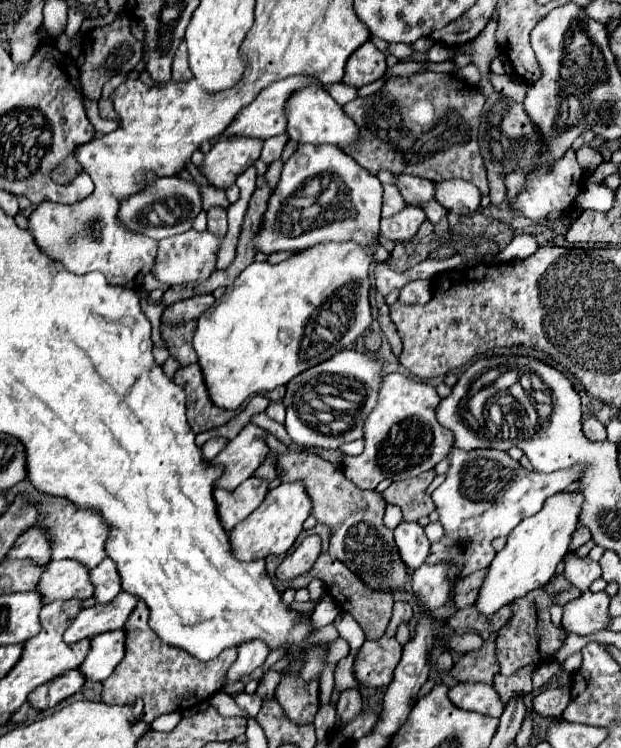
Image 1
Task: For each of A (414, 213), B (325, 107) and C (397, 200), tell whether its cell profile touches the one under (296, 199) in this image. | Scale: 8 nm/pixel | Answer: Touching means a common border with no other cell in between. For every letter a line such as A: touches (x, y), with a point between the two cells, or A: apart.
A: touches (379, 228)
B: touches (323, 144)
C: touches (381, 201)

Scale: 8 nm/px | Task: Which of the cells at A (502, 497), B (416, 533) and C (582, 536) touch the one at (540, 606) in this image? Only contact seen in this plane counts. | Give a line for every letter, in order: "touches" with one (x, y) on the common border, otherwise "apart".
A: apart
B: apart
C: apart

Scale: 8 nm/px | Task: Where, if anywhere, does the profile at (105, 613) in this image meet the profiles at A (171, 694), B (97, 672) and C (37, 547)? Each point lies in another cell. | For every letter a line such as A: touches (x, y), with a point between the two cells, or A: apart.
A: touches (130, 613)
B: touches (107, 631)
C: apart

